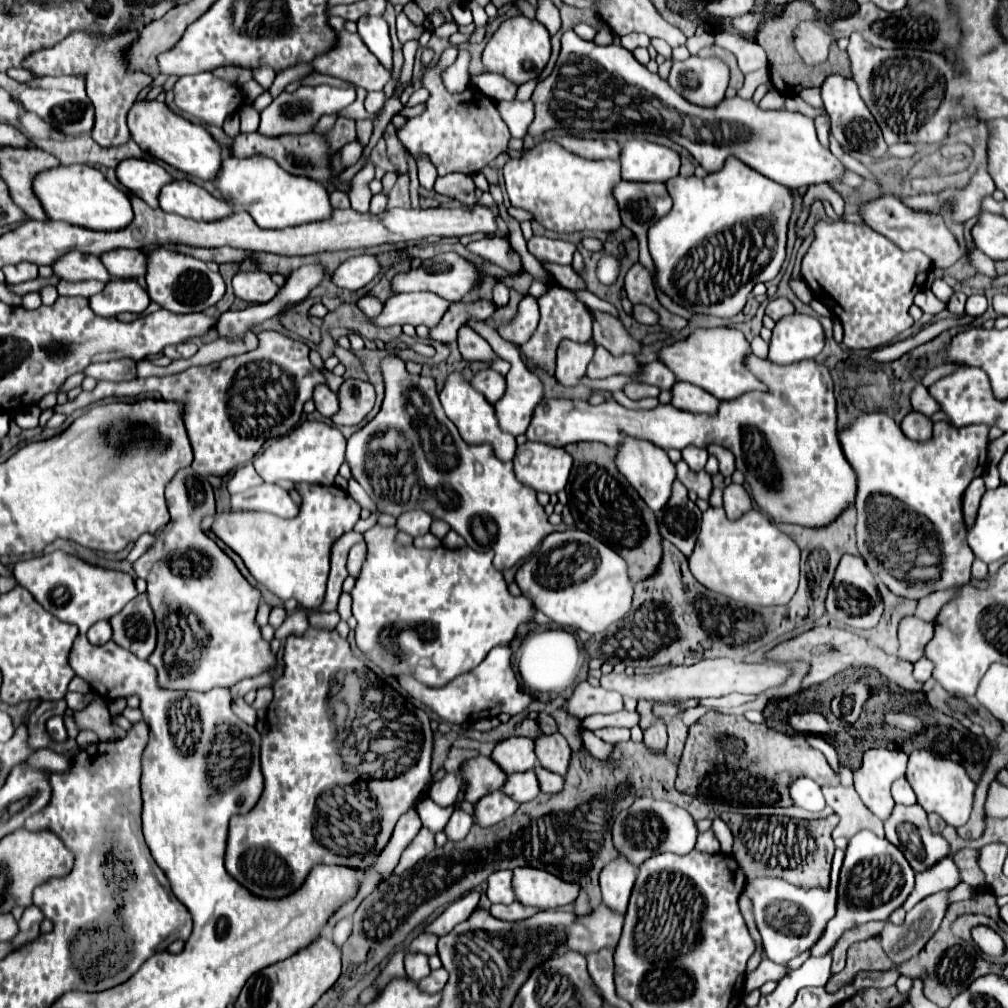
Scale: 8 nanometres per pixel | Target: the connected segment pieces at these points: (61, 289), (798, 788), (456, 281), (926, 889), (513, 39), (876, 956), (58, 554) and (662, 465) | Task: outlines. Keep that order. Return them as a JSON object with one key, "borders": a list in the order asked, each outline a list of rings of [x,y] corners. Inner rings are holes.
{"borders":[[[[59,280],[57,282],[57,292],[59,296],[83,296],[83,298],[91,298],[93,294],[99,294],[103,290],[103,282],[97,280],[89,280],[89,282],[65,282]]],[[[797,778],[791,786],[789,786],[789,794],[793,798],[793,802],[801,808],[807,810],[821,810],[825,806],[825,798],[823,792],[819,788],[817,782],[813,782],[811,778]]],[[[445,252],[445,254],[439,254],[439,256],[423,262],[417,270],[409,270],[407,274],[397,274],[393,278],[393,290],[395,292],[423,292],[423,290],[429,290],[429,292],[435,292],[435,294],[439,294],[441,298],[445,298],[449,302],[457,302],[467,292],[471,292],[475,286],[479,286],[481,276],[483,276],[483,270],[479,266],[475,266],[473,262],[465,260],[463,256],[459,256],[455,252]]],[[[943,858],[941,862],[937,862],[937,866],[933,866],[933,870],[921,870],[921,874],[915,874],[913,894],[903,902],[903,910],[909,912],[925,896],[957,886],[961,882],[961,876],[953,864],[955,862],[951,858]]],[[[513,16],[501,22],[501,26],[489,38],[481,60],[485,72],[501,74],[519,86],[531,78],[537,78],[547,66],[549,56],[551,56],[551,42],[549,42],[547,28],[537,20],[529,20],[525,16]]],[[[880,937],[854,943],[848,949],[846,966],[838,973],[839,984],[851,980],[851,976],[859,970],[889,970],[895,968],[893,962],[881,948]]],[[[61,550],[17,562],[13,568],[13,576],[23,588],[27,588],[33,594],[33,598],[47,612],[51,612],[53,616],[57,616],[63,622],[75,624],[81,634],[87,634],[87,630],[93,626],[93,622],[109,620],[111,616],[121,612],[121,608],[137,596],[135,582],[129,574],[93,566],[93,564],[89,564],[77,556],[65,554]]],[[[625,438],[625,442],[617,446],[617,468],[629,480],[629,484],[639,492],[639,496],[645,500],[645,504],[653,512],[661,510],[667,504],[671,496],[671,484],[675,480],[675,466],[671,464],[665,450],[661,450],[659,446],[653,446],[651,442],[641,442],[637,438]]]]}

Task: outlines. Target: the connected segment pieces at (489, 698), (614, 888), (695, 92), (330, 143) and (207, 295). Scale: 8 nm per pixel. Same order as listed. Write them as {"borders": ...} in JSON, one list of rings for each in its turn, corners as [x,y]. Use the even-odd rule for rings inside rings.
{"borders":[[[[507,646],[493,648],[487,658],[477,668],[473,668],[473,672],[455,678],[443,688],[429,688],[423,682],[407,676],[401,676],[399,684],[449,724],[473,724],[481,716],[499,716],[501,712],[513,716],[523,712],[533,702],[531,694],[519,692],[519,682],[511,668],[511,650]]],[[[623,856],[615,858],[605,870],[601,872],[601,896],[603,904],[609,906],[617,914],[625,914],[627,902],[631,896],[631,888],[635,882],[637,866],[625,862]]],[[[715,56],[673,60],[667,82],[683,98],[699,106],[715,106],[725,98],[729,72],[721,72],[721,60]]],[[[337,118],[333,130],[325,136],[317,136],[317,134],[281,134],[281,138],[265,138],[259,132],[253,134],[237,134],[233,138],[231,144],[231,154],[233,156],[251,156],[251,154],[265,154],[269,158],[273,158],[283,170],[287,170],[289,174],[297,174],[297,176],[309,176],[315,180],[331,180],[333,174],[329,172],[329,154],[341,150],[347,142],[355,140],[357,132],[355,132],[355,122],[349,118]]],[[[153,248],[149,252],[143,252],[145,260],[149,262],[149,270],[145,272],[147,282],[147,294],[153,302],[157,302],[161,308],[177,314],[189,314],[189,312],[205,312],[213,308],[225,294],[225,282],[219,272],[211,272],[205,262],[181,254],[167,248]]]]}

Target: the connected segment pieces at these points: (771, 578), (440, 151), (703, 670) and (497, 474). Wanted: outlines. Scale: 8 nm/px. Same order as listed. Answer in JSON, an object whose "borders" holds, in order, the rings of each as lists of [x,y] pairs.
{"borders":[[[[709,506],[703,512],[703,522],[701,530],[697,536],[697,548],[693,548],[693,554],[687,558],[689,568],[695,574],[695,578],[705,584],[709,590],[725,594],[727,598],[741,600],[747,604],[757,604],[757,606],[781,606],[787,604],[799,582],[799,550],[797,544],[785,536],[763,512],[751,510],[739,520],[729,520],[725,516],[723,508],[713,508]]],[[[449,46],[439,60],[439,66],[435,70],[429,70],[423,76],[423,86],[431,90],[431,96],[427,100],[427,108],[423,114],[407,120],[407,124],[399,130],[401,142],[407,146],[407,150],[415,154],[427,154],[431,162],[437,166],[439,176],[451,174],[451,172],[463,172],[463,174],[477,174],[483,166],[487,166],[491,160],[495,160],[501,152],[509,152],[509,130],[503,118],[499,116],[495,102],[479,92],[473,92],[471,88],[465,94],[449,94],[441,82],[441,72],[453,64],[457,58],[457,48]]],[[[715,658],[715,660],[701,660],[693,666],[665,666],[657,668],[647,674],[627,676],[625,673],[611,672],[601,676],[601,686],[605,690],[615,690],[621,696],[629,696],[635,700],[649,700],[649,702],[673,702],[673,700],[689,700],[689,698],[709,698],[709,696],[727,696],[733,692],[741,694],[759,694],[765,688],[781,686],[781,682],[791,674],[791,668],[785,664],[745,664],[735,662],[729,658]]],[[[393,350],[379,362],[379,368],[385,380],[381,410],[347,440],[345,450],[353,478],[365,488],[377,510],[397,518],[407,510],[421,508],[433,518],[445,520],[473,550],[487,550],[489,540],[497,570],[527,558],[555,530],[537,502],[535,490],[517,482],[513,464],[497,460],[489,444],[471,446],[459,436],[439,404],[435,378],[409,374]]]]}

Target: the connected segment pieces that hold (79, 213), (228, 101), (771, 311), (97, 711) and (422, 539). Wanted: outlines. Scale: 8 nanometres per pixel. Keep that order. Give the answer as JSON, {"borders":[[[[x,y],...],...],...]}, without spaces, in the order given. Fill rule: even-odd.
{"borders":[[[[61,164],[53,170],[43,170],[33,178],[33,192],[37,194],[49,220],[63,220],[73,226],[103,232],[125,228],[133,220],[133,210],[127,194],[107,182],[107,178],[97,168],[85,164]]],[[[211,72],[181,76],[173,86],[173,92],[175,104],[183,112],[213,126],[223,126],[223,120],[243,102],[237,86],[215,78]]],[[[775,298],[765,308],[765,314],[769,318],[773,318],[775,322],[781,320],[781,316],[787,316],[787,314],[793,314],[793,312],[795,312],[795,308],[793,308],[793,304],[787,298]]],[[[95,700],[83,710],[73,712],[73,720],[79,724],[79,730],[93,730],[101,740],[111,740],[115,736],[105,700]]],[[[425,534],[425,536],[417,536],[417,538],[413,540],[413,544],[415,544],[417,548],[435,548],[435,546],[441,546],[441,540],[435,538],[433,534]]]]}

